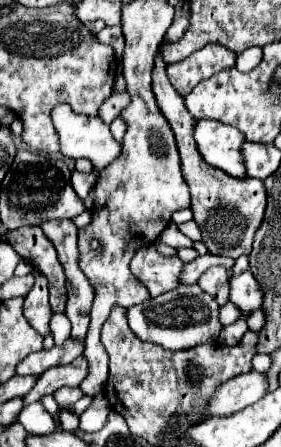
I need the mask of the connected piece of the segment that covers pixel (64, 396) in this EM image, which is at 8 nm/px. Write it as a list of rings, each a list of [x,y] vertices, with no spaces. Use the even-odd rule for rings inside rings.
[[[60,388],[58,392],[54,392],[54,398],[60,406],[68,406],[68,404],[84,398],[84,392],[80,388]]]

